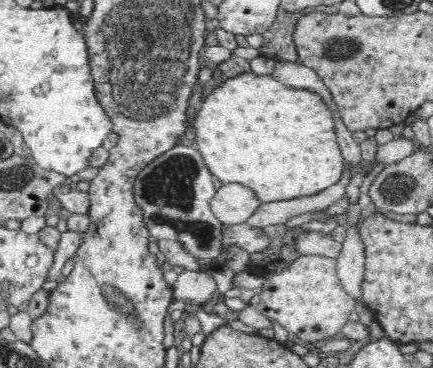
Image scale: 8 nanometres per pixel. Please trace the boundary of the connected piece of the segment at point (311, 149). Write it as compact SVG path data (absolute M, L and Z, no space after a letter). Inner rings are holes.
M252 71L244 72L244 74L236 74L232 78L218 75L214 82L210 83L210 88L206 90L206 94L202 96L200 108L190 118L190 126L194 130L194 134L192 135L195 142L194 146L201 154L203 163L210 171L210 174L217 180L220 180L220 182L240 183L252 189L260 201L286 200L315 193L322 190L325 186L330 186L333 182L336 182L340 178L343 169L344 158L336 142L333 120L331 119L331 114L328 113L328 109L322 105L322 101L316 97L316 94L306 90L286 87L279 80L276 80L274 76L258 75Z

